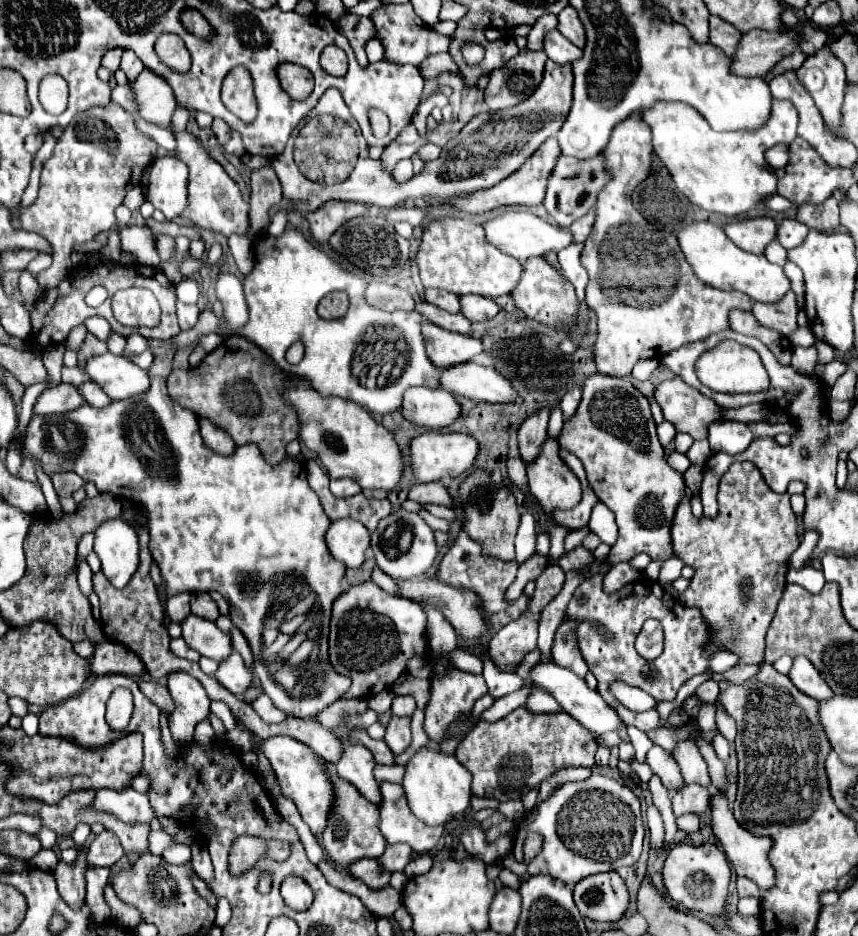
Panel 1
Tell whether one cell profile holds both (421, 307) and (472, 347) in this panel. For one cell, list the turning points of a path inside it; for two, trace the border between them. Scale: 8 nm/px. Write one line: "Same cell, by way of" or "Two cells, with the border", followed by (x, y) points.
Two cells, with the border (423, 319), (429, 320), (437, 327), (449, 330), (450, 332), (474, 335)

